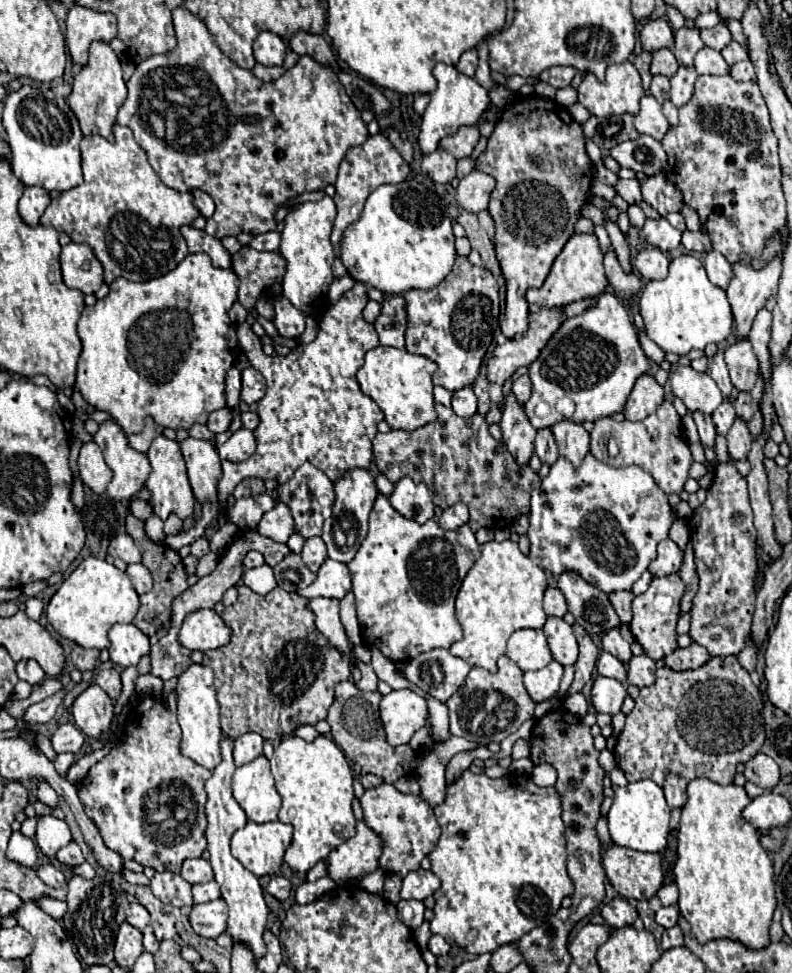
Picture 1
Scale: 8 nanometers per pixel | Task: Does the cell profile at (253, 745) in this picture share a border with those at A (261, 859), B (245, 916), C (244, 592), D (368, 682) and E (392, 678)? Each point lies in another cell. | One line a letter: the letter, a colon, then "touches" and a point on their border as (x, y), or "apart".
A: apart
B: touches (232, 754)
C: touches (252, 731)
D: apart
E: apart

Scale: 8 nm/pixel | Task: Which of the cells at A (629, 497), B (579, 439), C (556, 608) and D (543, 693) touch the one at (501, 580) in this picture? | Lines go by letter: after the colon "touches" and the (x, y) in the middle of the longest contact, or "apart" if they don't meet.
A: touches (537, 564)
B: apart
C: touches (542, 602)
D: apart

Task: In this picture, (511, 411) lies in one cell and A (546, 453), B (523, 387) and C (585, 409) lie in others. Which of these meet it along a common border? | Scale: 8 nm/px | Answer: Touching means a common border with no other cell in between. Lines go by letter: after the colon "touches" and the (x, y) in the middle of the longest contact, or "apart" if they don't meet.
A: touches (534, 441)
B: touches (515, 398)
C: touches (527, 418)

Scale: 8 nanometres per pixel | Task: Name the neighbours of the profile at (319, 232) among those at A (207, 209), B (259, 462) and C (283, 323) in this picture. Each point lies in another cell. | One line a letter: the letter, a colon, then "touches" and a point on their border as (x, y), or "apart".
A: apart
B: touches (325, 312)
C: touches (293, 305)

